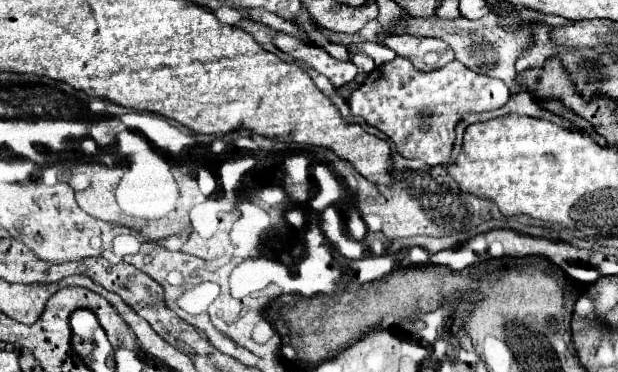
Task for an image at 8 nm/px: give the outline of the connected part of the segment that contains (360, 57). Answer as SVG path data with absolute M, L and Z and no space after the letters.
M358 53L358 55L354 55L352 57L352 63L358 67L358 71L362 71L362 73L370 73L376 65L374 65L374 61L368 57L368 55L364 55L364 53Z

